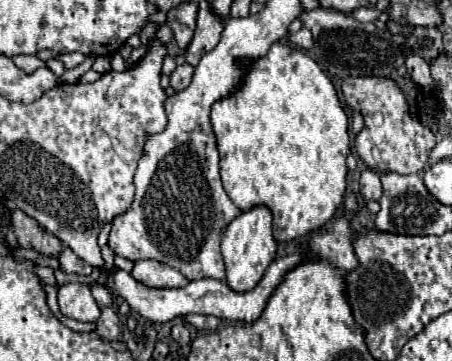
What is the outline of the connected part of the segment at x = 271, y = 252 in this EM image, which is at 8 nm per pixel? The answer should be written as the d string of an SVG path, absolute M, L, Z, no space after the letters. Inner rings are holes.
M256 206L248 212L242 212L222 234L222 256L226 264L226 284L234 292L252 290L264 276L270 262L276 258L276 240L272 236L272 214L266 206Z

